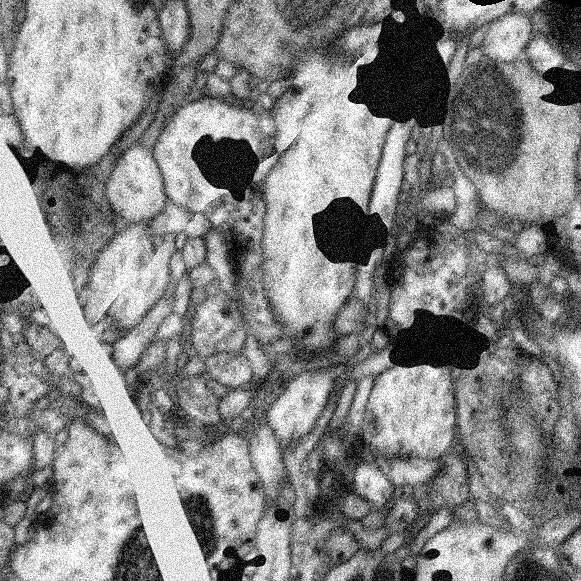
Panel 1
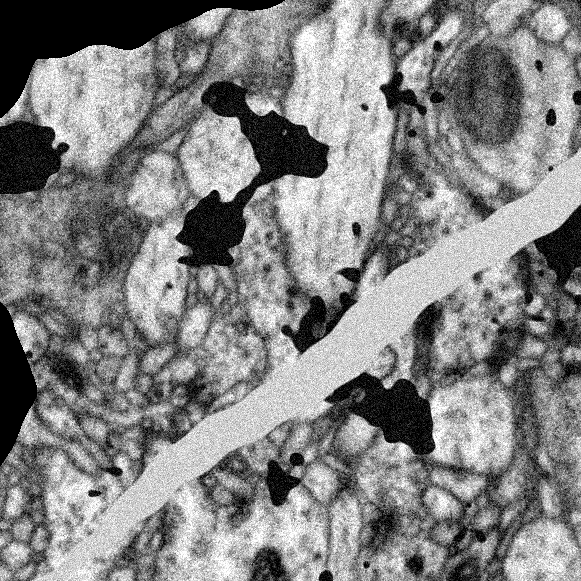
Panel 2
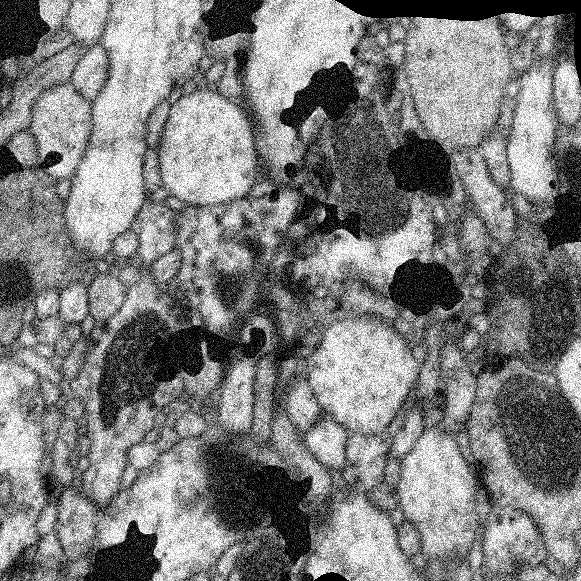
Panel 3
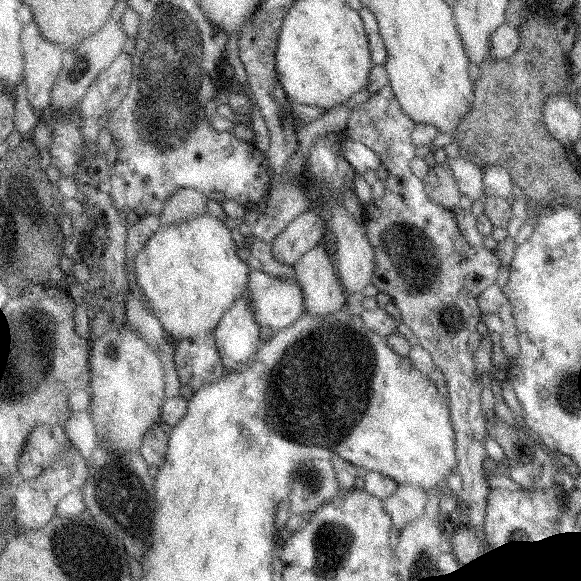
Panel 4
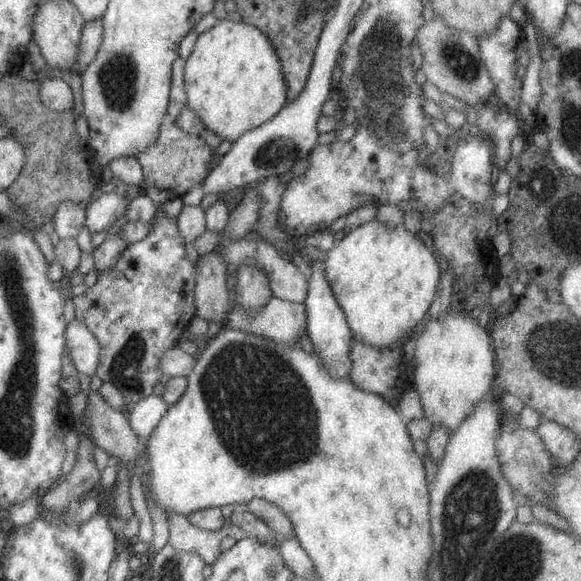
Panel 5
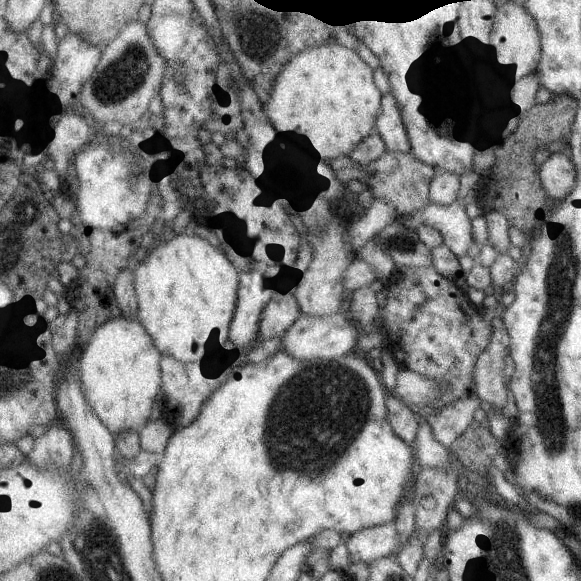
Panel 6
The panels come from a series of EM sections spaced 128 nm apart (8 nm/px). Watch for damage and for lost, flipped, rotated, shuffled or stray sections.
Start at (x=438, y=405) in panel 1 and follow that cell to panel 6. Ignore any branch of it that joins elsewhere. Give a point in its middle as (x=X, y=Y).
(x=187, y=291)

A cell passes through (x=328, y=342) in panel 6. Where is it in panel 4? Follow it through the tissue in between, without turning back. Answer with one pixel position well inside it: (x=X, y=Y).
(x=277, y=302)

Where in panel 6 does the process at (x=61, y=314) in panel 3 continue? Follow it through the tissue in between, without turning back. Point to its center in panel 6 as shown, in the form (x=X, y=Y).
(x=452, y=221)

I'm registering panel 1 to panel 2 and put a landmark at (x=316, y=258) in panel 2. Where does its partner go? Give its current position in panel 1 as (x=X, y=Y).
(x=301, y=247)

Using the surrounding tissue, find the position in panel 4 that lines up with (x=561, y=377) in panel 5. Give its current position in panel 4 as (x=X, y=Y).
(x=18, y=372)

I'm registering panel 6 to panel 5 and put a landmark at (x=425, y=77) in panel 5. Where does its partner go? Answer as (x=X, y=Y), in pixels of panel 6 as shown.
(x=142, y=106)

